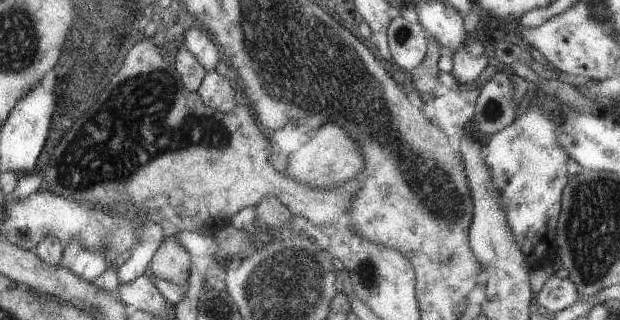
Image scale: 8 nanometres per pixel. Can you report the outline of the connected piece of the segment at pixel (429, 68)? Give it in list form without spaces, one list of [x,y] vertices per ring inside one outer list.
[[[436,38],[428,39],[427,53],[424,60],[417,66],[418,76],[414,76],[413,84],[416,84],[416,88],[422,97],[429,101],[432,96],[436,94],[436,88],[440,86],[438,82],[438,60],[442,56],[442,46],[438,44]]]

